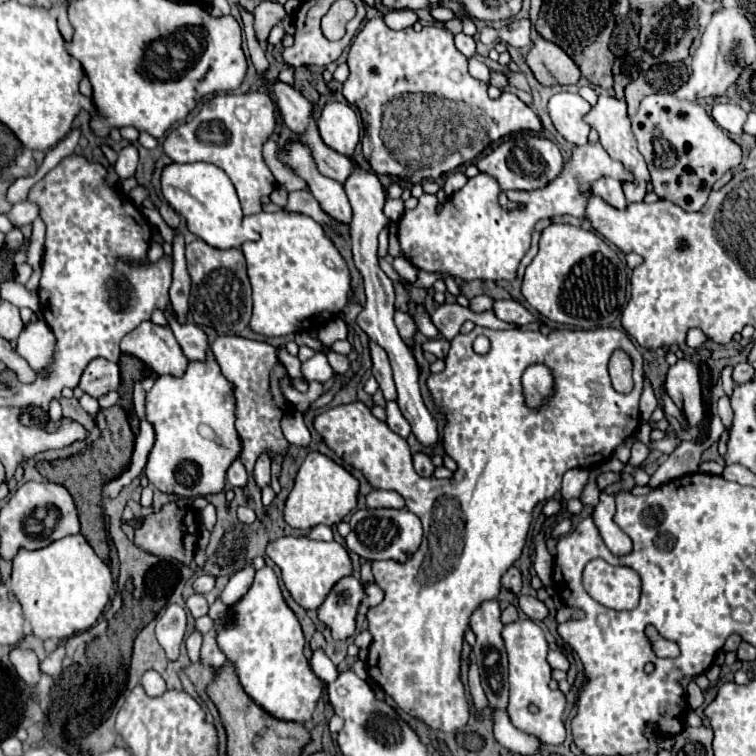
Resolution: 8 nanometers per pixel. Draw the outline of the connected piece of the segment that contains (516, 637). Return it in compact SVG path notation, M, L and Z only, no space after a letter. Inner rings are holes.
M530 619L524 621L514 621L508 623L502 631L506 651L508 651L508 661L510 661L510 703L508 703L508 715L512 723L526 731L534 733L542 739L544 745L560 745L566 739L566 729L564 729L564 707L566 707L566 697L560 691L550 691L550 665L546 661L548 655L548 641L544 637L544 631L540 625L536 625ZM530 705L536 705L540 711L534 715L530 713Z

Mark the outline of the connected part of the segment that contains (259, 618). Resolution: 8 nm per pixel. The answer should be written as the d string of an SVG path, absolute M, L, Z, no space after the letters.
M270 567L256 571L248 593L230 609L230 625L218 633L216 641L218 649L234 667L246 695L274 719L296 721L302 725L308 723L326 685L312 673L308 659L304 657L300 623L286 605L274 571Z

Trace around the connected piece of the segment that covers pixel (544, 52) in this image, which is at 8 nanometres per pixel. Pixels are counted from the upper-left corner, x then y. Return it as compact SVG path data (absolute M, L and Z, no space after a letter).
M536 37L534 47L526 57L528 67L542 85L574 85L582 77L574 59L558 45Z

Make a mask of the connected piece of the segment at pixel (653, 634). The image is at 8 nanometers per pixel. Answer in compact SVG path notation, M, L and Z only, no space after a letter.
M648 625L644 633L646 633L646 637L648 637L650 645L652 645L652 651L654 651L658 657L678 657L678 655L680 655L678 645L676 645L674 641L664 639L652 625Z

